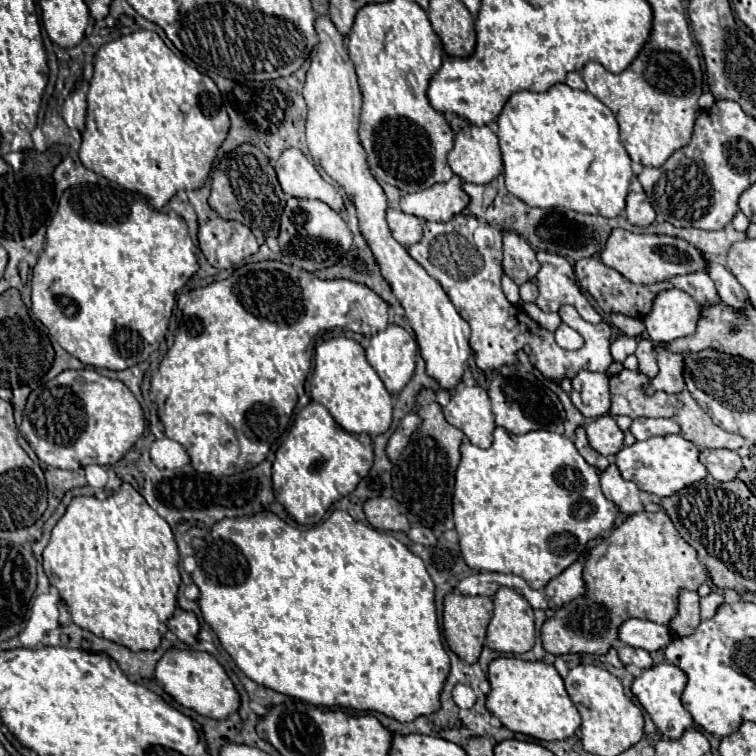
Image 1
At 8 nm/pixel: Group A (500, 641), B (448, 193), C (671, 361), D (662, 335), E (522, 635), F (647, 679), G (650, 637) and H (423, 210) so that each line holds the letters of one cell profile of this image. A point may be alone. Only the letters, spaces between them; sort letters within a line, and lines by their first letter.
A E
B H
C
D
F
G

